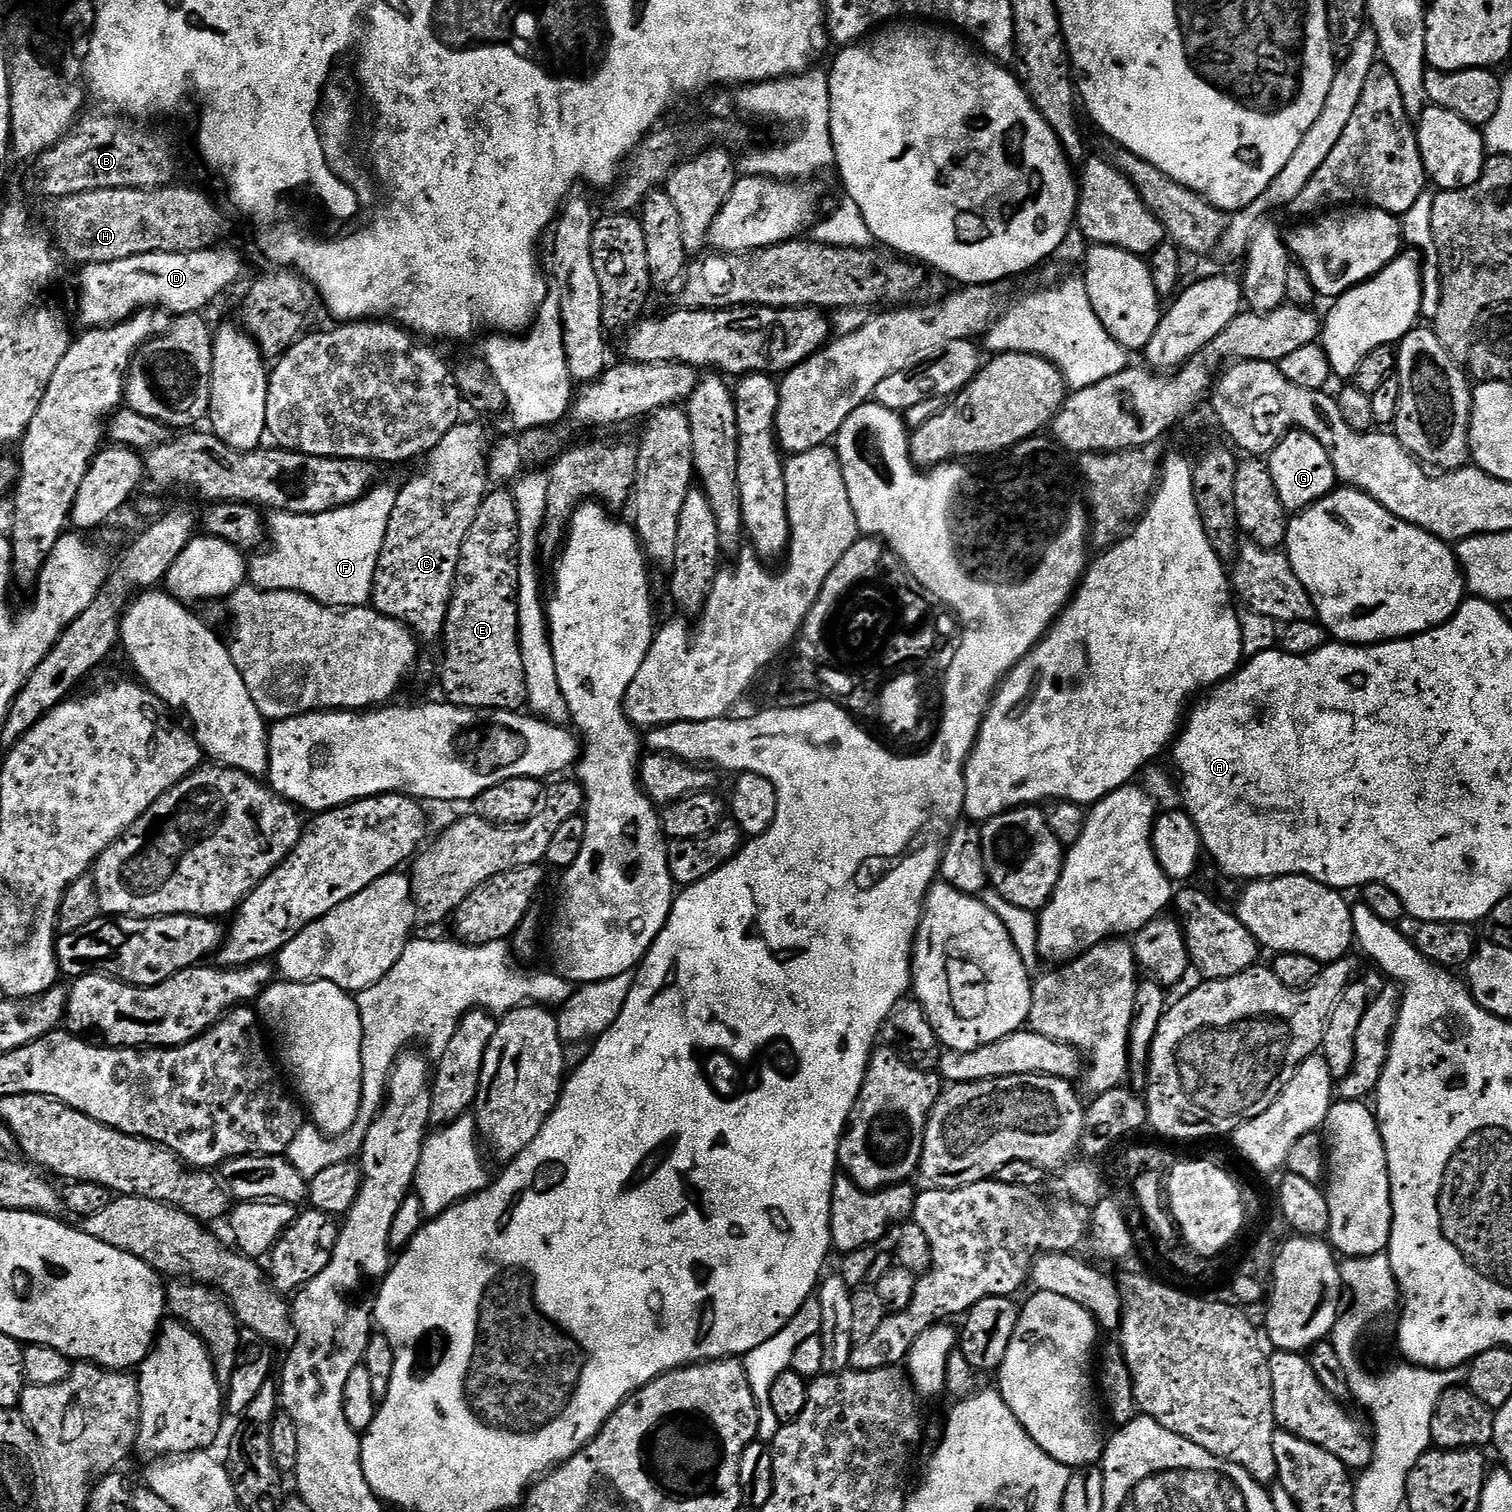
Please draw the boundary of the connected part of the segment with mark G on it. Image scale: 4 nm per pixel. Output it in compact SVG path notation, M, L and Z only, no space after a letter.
M1293 430L1284 435L1276 449L1266 460L1270 470L1270 478L1274 478L1274 490L1278 490L1278 498L1285 510L1299 514L1311 504L1316 504L1336 491L1338 481L1336 471L1330 462L1330 454L1309 432Z

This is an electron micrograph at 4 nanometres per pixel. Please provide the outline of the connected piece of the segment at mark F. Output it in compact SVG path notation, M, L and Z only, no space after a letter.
M382 484L373 487L358 502L335 508L333 512L290 514L273 511L267 517L266 532L276 549L265 547L260 550L265 552L257 551L257 556L247 561L247 583L263 592L300 592L328 608L365 607L372 599L374 574L396 501L397 489Z

